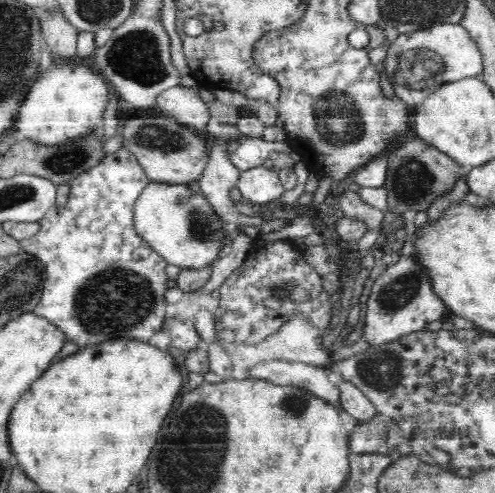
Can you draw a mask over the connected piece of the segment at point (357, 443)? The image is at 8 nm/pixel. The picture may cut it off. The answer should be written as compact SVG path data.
M378 416L372 418L363 427L353 429L349 449L354 454L376 453L385 447L385 425Z

